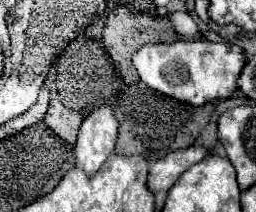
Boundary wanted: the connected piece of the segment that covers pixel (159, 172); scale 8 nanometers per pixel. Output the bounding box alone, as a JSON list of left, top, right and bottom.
[147,146,207,192]

